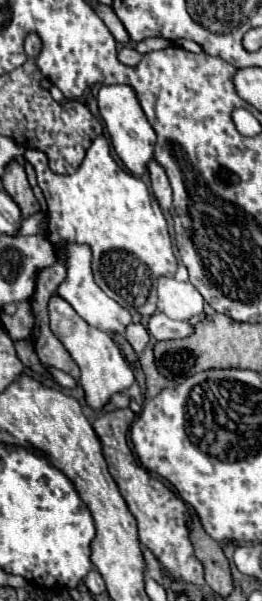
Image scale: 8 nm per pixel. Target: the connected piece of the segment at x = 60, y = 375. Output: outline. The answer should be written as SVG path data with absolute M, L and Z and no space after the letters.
M43 366L43 368L57 380L57 384L61 384L61 386L65 386L65 388L73 388L73 386L75 386L75 380L73 380L69 374L65 374L65 372L57 370L57 368L51 368L51 366Z

